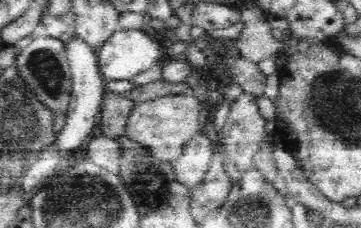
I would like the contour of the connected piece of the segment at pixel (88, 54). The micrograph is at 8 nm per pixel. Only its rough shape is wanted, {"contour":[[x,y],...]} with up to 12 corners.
{"contour":[[86,41],[65,44],[72,75],[62,158],[92,137],[106,86]]}

